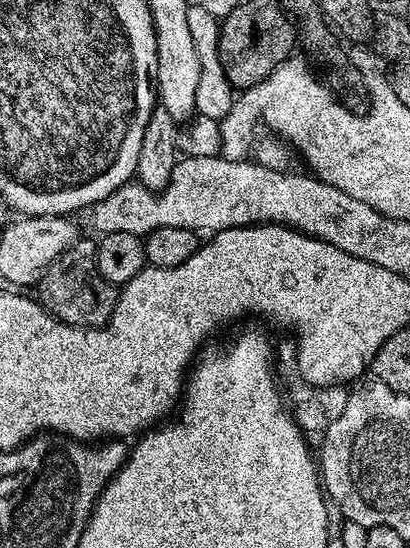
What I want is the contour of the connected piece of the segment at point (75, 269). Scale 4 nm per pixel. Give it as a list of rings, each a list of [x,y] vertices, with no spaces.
[[[86,236],[79,239],[43,272],[36,285],[36,299],[57,320],[73,328],[102,328],[110,321],[118,301],[117,287],[96,271],[97,245]]]

